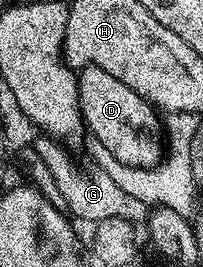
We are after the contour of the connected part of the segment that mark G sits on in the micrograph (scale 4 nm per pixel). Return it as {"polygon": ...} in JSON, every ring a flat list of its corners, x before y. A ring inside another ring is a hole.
{"polygon":[[37,134,33,140,33,150,32,153,49,168,61,196,65,197,66,211,72,217,77,216,89,221,90,224,96,224,109,217,123,218,132,224,144,223,148,219,149,206,146,203,124,192,100,167,91,166,89,170,79,168,68,153,70,151,60,141,44,134]]}

